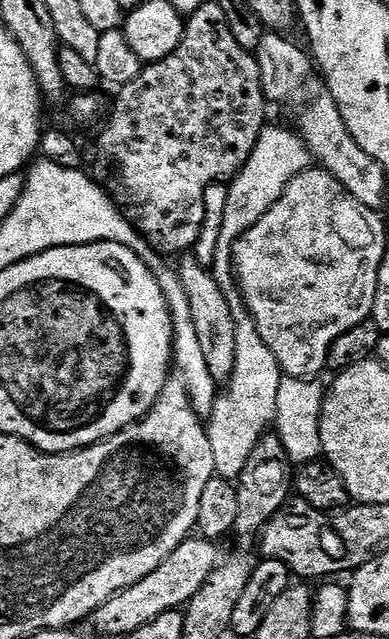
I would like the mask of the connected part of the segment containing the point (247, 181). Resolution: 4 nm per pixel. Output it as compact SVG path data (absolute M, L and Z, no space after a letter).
M264 127L261 138L257 138L257 146L253 154L245 162L245 166L228 187L228 202L225 205L225 218L222 219L221 234L217 241L215 260L209 267L215 277L217 286L221 286L221 294L225 294L225 302L229 302L229 310L233 310L235 324L240 330L252 327L251 313L247 311L243 296L239 293L239 282L235 278L235 243L258 222L265 213L281 198L285 186L297 178L306 168L312 167L311 152L301 142L294 131L287 128Z

